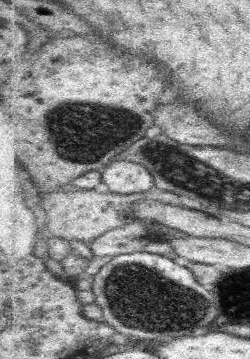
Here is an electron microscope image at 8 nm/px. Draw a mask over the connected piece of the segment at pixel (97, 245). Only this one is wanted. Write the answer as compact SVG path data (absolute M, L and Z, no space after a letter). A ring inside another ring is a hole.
M137 219L126 226L112 229L92 242L97 257L114 257L121 254L143 252L147 242L164 240L153 232L151 221Z

